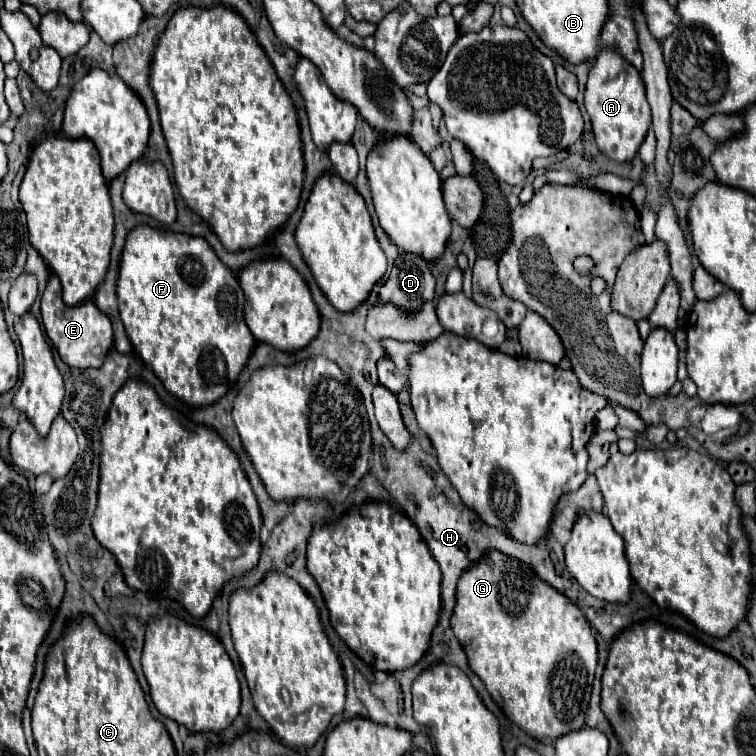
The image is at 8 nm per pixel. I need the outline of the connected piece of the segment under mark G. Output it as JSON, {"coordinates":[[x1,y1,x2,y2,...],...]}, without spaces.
{"coordinates":[[489,549,459,577,457,605,451,615,451,629,459,637,469,667,481,677,489,695,505,715,531,737,557,739,585,725,589,695,597,667,597,641,585,615,563,593,543,583,523,561,497,549]]}

